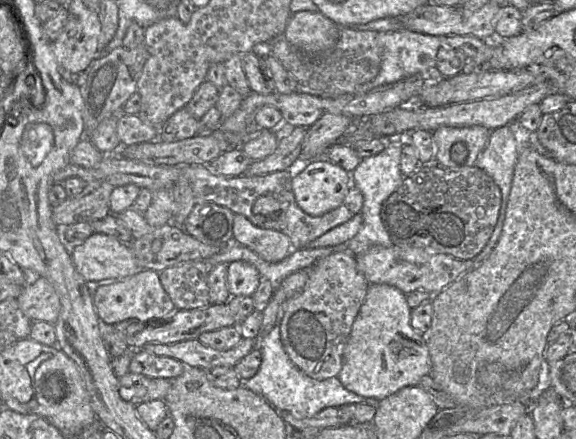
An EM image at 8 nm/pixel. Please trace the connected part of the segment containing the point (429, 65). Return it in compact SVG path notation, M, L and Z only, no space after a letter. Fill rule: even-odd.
M404 29L396 32L380 32L379 39L383 47L380 71L372 81L359 85L355 93L366 93L375 87L395 83L417 73L432 74L435 71L437 53L440 48L439 36Z

